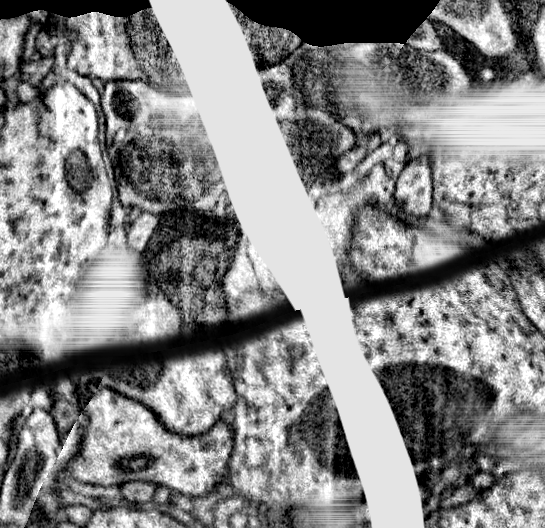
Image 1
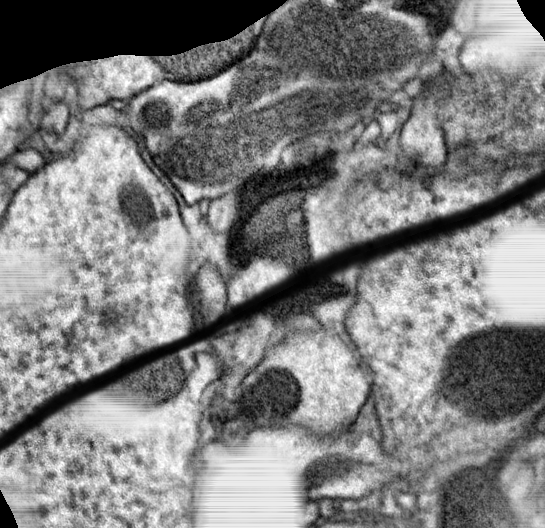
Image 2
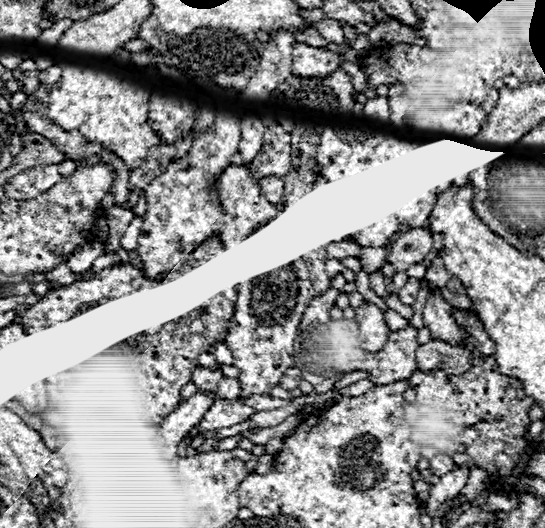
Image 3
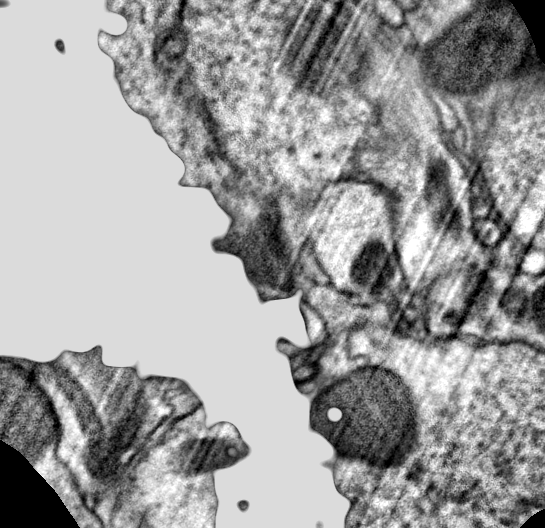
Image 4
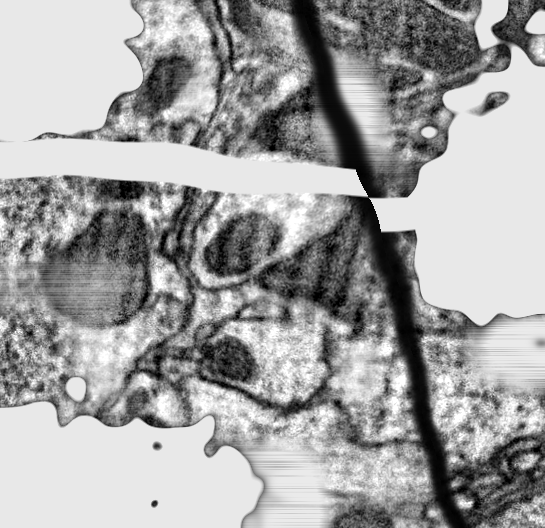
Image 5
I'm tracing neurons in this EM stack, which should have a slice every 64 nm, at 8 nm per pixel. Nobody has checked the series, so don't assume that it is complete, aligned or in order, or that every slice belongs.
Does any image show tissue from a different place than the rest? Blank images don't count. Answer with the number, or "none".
3

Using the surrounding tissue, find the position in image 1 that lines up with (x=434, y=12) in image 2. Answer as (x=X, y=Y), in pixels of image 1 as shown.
(x=487, y=80)

